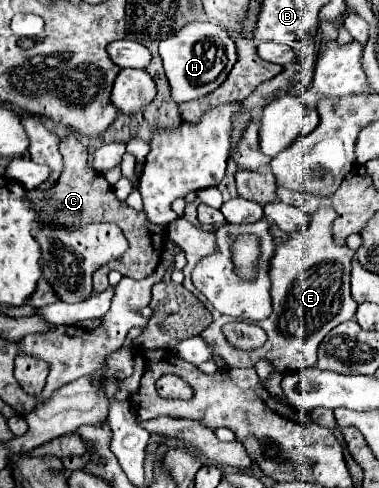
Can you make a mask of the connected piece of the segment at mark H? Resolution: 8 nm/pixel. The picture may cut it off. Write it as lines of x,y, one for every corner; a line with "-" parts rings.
188,22
174,36
160,42
160,56
176,102
196,100
216,90
228,78
238,60
236,44
226,28
212,22

